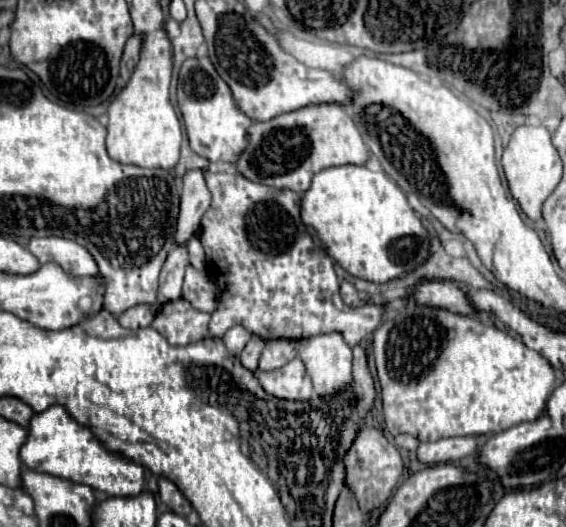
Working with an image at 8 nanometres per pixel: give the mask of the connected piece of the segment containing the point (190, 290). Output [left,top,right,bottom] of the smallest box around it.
[183,266,219,312]

